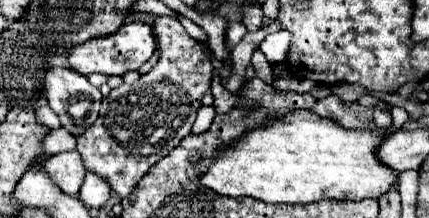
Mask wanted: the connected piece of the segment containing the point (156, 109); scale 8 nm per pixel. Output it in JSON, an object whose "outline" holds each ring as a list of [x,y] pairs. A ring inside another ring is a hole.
{"outline":[[[157,16],[153,30],[159,36],[159,62],[133,86],[111,90],[101,102],[97,122],[77,138],[77,150],[85,168],[103,178],[121,198],[133,192],[141,176],[161,158],[159,152],[169,154],[189,136],[201,98],[211,86],[213,66],[177,18]]]}

